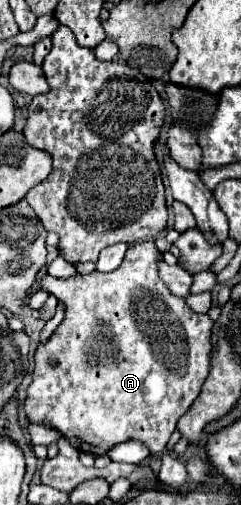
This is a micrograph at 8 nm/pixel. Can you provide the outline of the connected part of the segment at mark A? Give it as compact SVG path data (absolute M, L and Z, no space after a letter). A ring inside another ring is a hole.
M154 241L128 247L122 265L112 273L74 273L68 279L44 275L34 289L54 295L64 307L64 323L54 331L48 343L36 349L36 367L24 399L24 411L32 423L44 423L58 429L78 451L104 455L114 445L136 439L154 455L166 449L178 419L190 409L200 395L202 383L210 373L210 335L212 319L194 313L184 297L176 297L158 275L158 257ZM56 357L58 365L50 367L48 359Z

